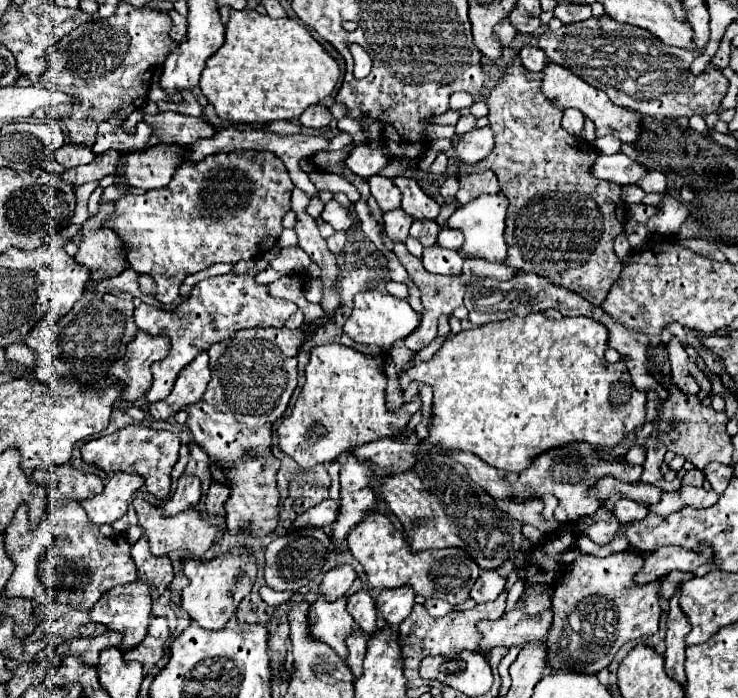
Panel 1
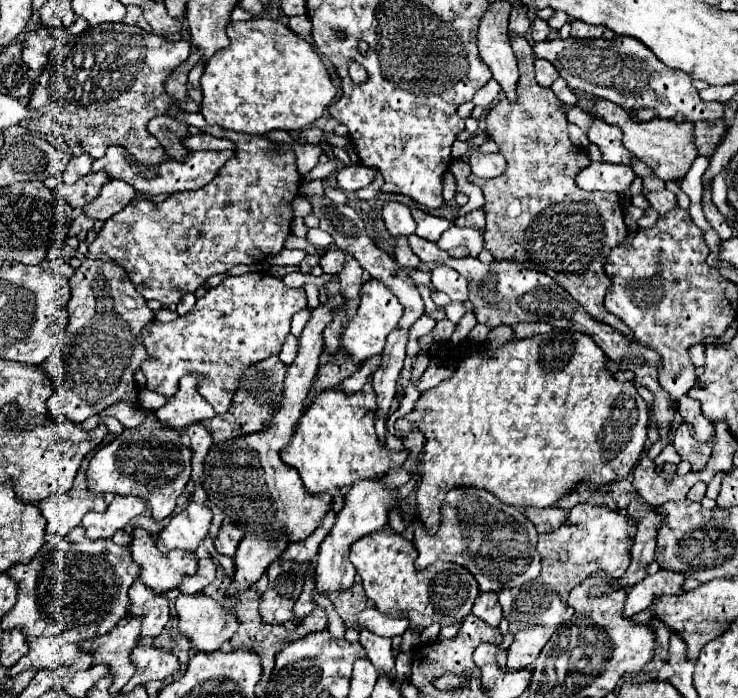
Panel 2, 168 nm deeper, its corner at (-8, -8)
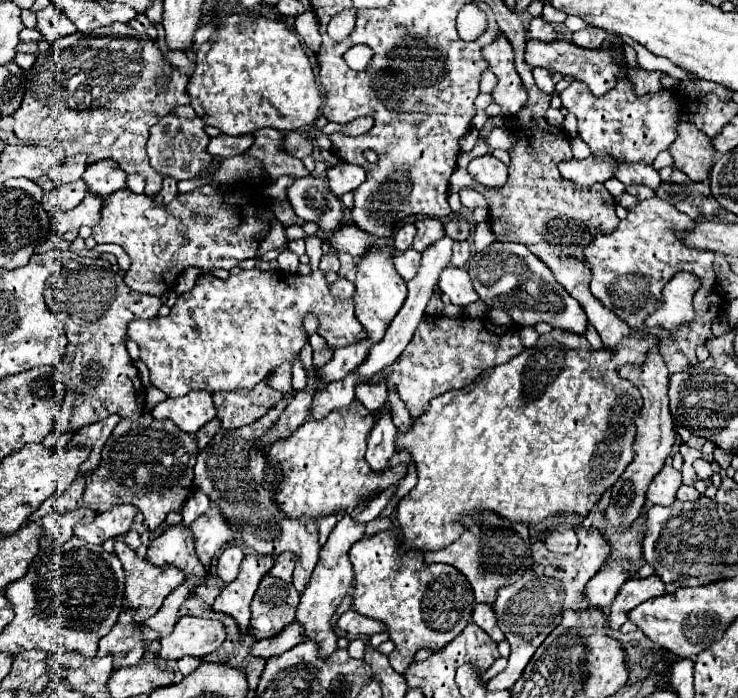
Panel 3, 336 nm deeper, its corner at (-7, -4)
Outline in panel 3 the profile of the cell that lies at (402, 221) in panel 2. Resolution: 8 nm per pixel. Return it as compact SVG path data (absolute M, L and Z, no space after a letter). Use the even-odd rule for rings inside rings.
M405 223L403 227L399 227L399 231L397 231L397 235L395 235L395 249L397 249L399 253L405 253L407 249L411 249L415 233L417 233L417 229L415 229L413 223Z

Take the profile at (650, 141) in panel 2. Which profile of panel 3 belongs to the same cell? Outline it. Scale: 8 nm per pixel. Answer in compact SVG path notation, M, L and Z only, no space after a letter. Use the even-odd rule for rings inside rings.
M691 121L679 123L679 137L671 145L669 153L675 159L675 169L683 171L691 181L705 181L715 161L715 147L711 145L711 139Z

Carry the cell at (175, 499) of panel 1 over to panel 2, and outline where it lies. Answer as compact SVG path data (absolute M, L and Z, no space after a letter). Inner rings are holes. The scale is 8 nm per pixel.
M188 501L186 509L170 519L170 523L162 529L156 539L160 551L170 549L192 549L196 551L198 543L208 535L212 521L212 509L204 503Z

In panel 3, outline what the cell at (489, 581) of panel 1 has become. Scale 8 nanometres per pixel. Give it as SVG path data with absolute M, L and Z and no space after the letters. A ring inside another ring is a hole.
M475 605L475 611L473 611L473 623L479 625L495 643L501 643L505 637L501 633L501 629L497 627L497 619L495 619L495 613L493 613L493 607L491 605Z

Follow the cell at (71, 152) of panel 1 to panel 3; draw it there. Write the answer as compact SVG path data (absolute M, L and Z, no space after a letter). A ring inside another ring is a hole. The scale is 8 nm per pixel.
M79 153L79 155L75 155L75 157L63 159L63 163L57 165L57 167L53 167L53 169L47 173L47 177L49 177L55 185L67 185L67 183L71 183L71 181L81 179L81 175L85 173L85 169L87 169L85 155Z

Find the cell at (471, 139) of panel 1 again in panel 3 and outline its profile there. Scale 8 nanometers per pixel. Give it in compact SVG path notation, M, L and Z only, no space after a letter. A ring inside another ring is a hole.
M491 153L469 163L469 175L485 187L503 187L507 181L507 167Z

